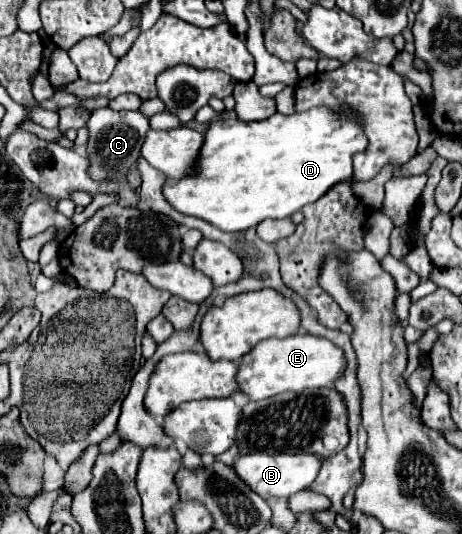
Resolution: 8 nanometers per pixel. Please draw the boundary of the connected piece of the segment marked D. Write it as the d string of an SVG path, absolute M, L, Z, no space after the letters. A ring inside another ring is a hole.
M313 108L291 116L275 112L271 118L261 122L243 122L239 118L219 116L209 122L193 174L181 180L167 180L163 184L163 196L181 214L207 220L223 232L239 232L257 226L265 218L289 218L305 204L319 200L331 186L353 174L351 156L363 152L365 146L367 138L361 126L355 120L349 120L347 110L335 114L329 108Z

